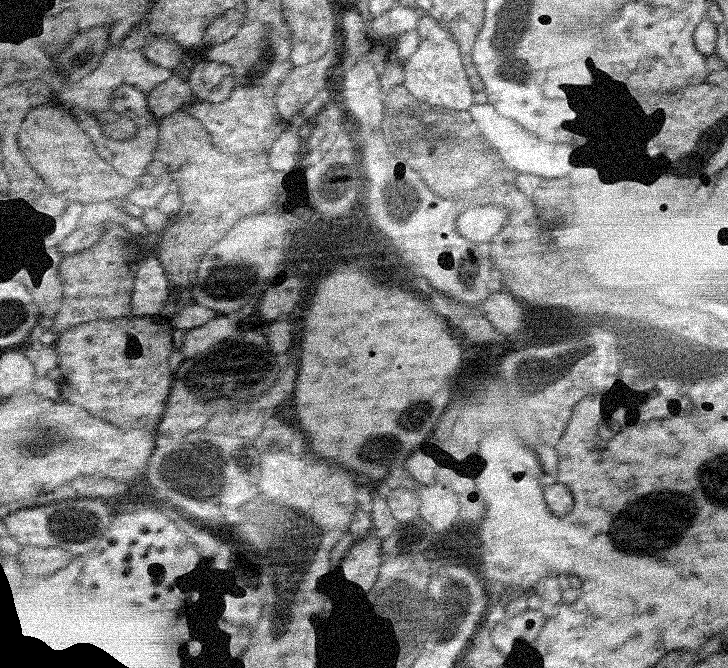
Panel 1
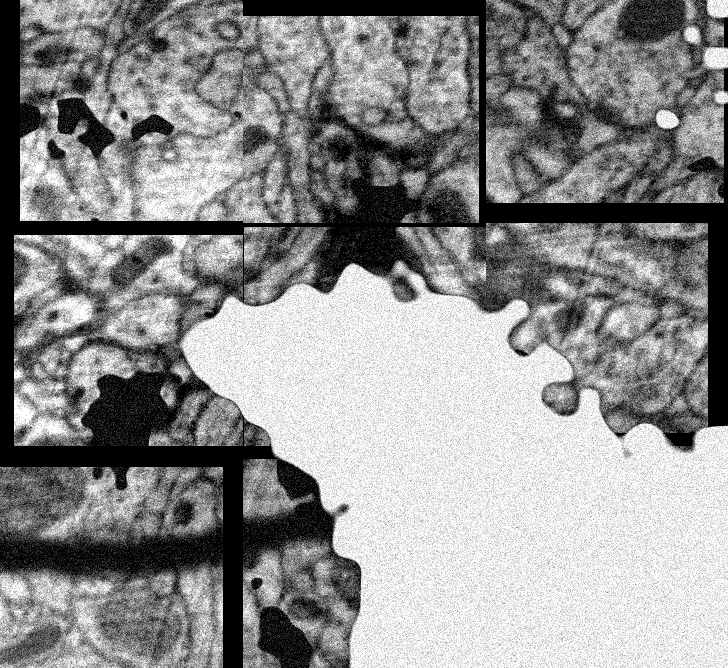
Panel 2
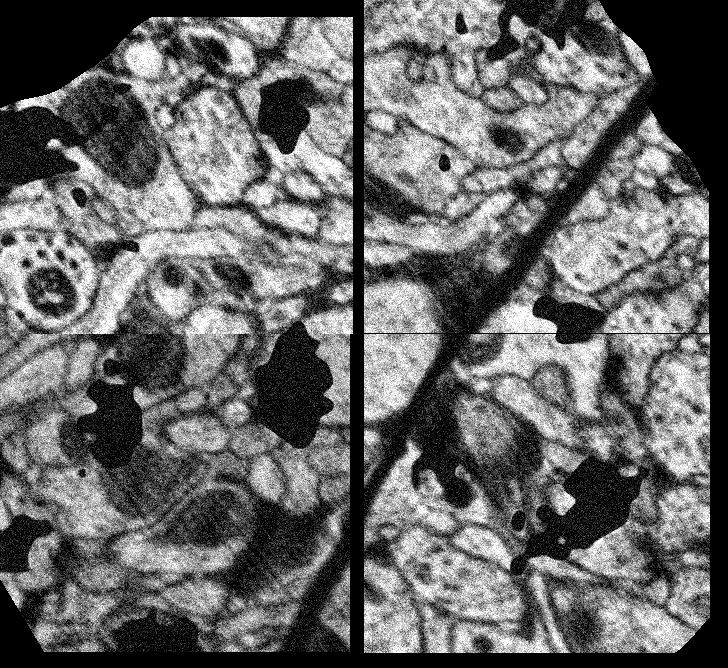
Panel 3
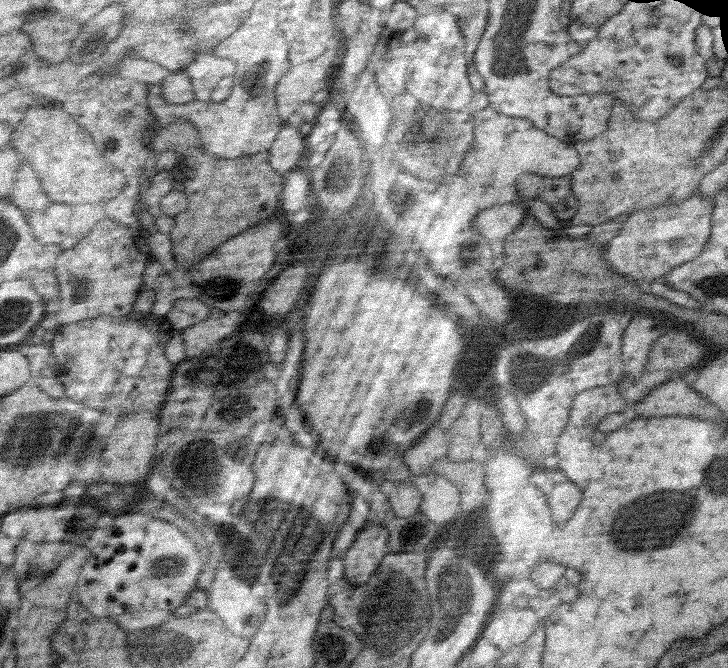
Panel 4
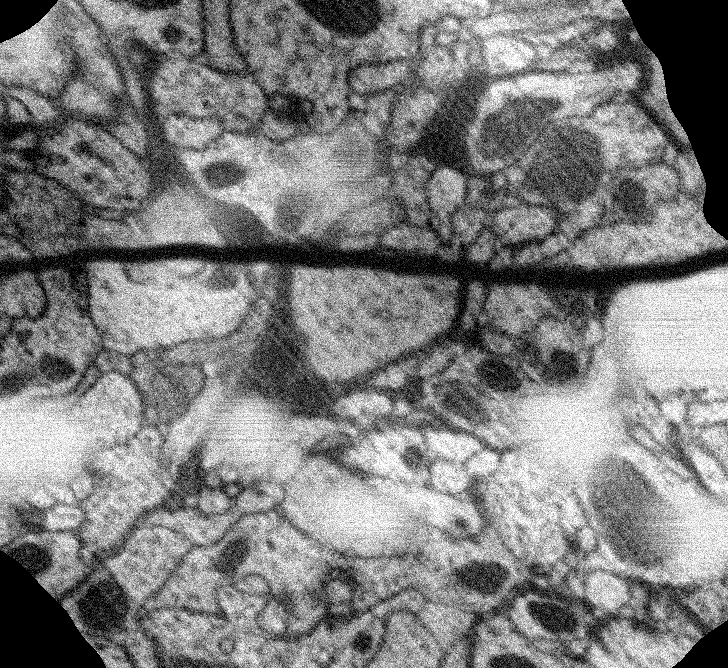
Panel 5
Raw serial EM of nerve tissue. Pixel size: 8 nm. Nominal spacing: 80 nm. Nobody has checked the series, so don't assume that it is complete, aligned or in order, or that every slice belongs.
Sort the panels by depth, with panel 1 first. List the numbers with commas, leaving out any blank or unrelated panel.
1, 4, 5, 3, 2

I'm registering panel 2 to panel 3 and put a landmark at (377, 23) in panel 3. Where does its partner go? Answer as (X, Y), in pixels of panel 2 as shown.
(122, 166)

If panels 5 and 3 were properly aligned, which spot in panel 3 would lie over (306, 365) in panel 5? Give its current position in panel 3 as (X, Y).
(426, 298)

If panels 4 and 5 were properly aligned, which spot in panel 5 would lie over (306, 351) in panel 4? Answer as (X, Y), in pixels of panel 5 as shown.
(410, 349)

